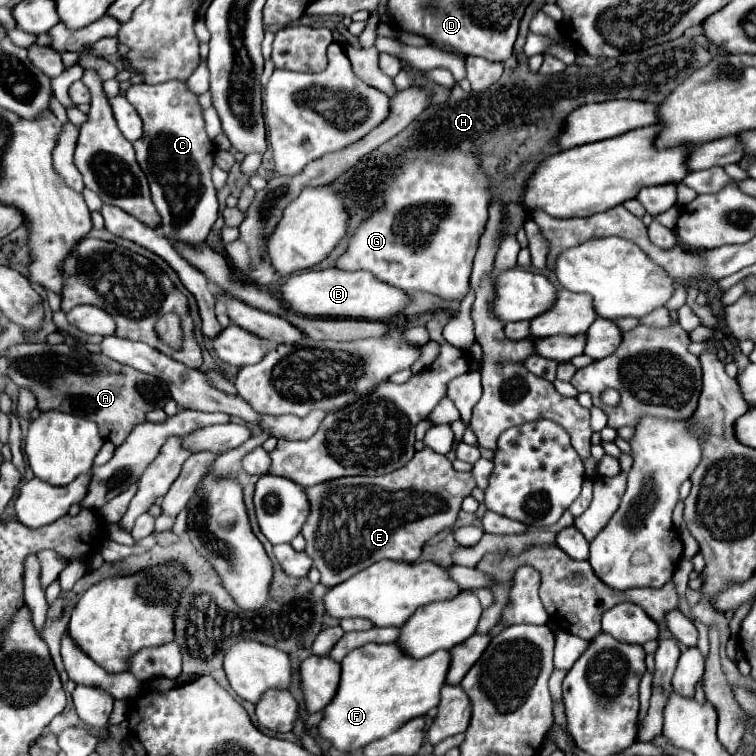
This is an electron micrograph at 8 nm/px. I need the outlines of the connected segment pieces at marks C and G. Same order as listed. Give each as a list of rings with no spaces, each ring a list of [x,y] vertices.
[[[175,79],[161,85],[131,85],[125,97],[143,119],[143,137],[133,147],[137,163],[147,175],[153,205],[163,219],[161,233],[171,241],[203,243],[219,215],[219,203],[211,181],[215,149],[205,133],[203,109],[197,95],[189,91],[187,81]]]
[[[411,149],[389,187],[385,187],[383,203],[357,227],[347,251],[335,261],[335,267],[341,271],[369,271],[377,279],[393,283],[403,291],[425,291],[441,299],[461,301],[469,293],[473,257],[477,253],[479,237],[485,231],[487,207],[491,201],[489,189],[491,181],[481,169],[479,155],[461,149]]]

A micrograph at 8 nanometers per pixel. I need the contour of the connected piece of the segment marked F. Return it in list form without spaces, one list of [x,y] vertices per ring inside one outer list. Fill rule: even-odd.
[[[367,643],[353,649],[341,661],[341,683],[335,699],[323,711],[325,719],[319,723],[319,735],[339,751],[355,751],[373,739],[389,735],[389,731],[439,705],[449,663],[449,651],[435,651],[429,657],[413,659],[397,643]]]

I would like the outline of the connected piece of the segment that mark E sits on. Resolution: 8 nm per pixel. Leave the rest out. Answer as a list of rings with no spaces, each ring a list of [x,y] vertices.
[[[425,447],[417,451],[415,457],[401,469],[381,475],[381,477],[339,477],[331,479],[313,487],[307,487],[307,499],[311,505],[309,517],[303,525],[303,537],[307,541],[305,553],[313,559],[313,565],[321,573],[321,583],[325,587],[335,587],[357,571],[363,571],[371,563],[381,559],[395,559],[395,561],[417,561],[421,549],[427,539],[433,539],[443,529],[449,529],[457,521],[457,513],[461,509],[461,501],[471,493],[475,487],[473,475],[457,473],[451,467],[451,461],[445,455],[437,455]]]

